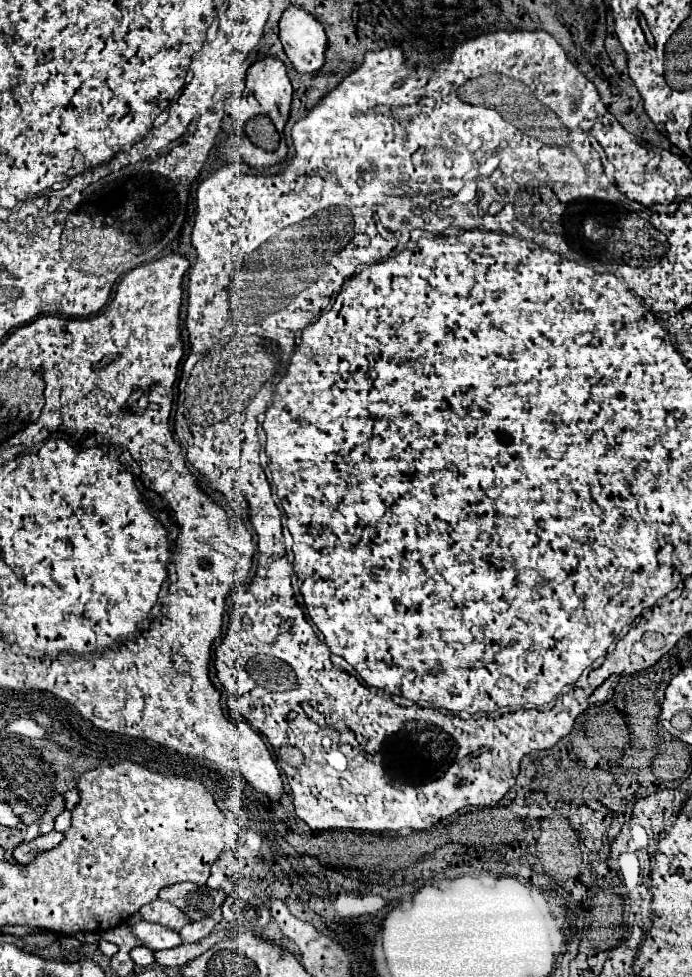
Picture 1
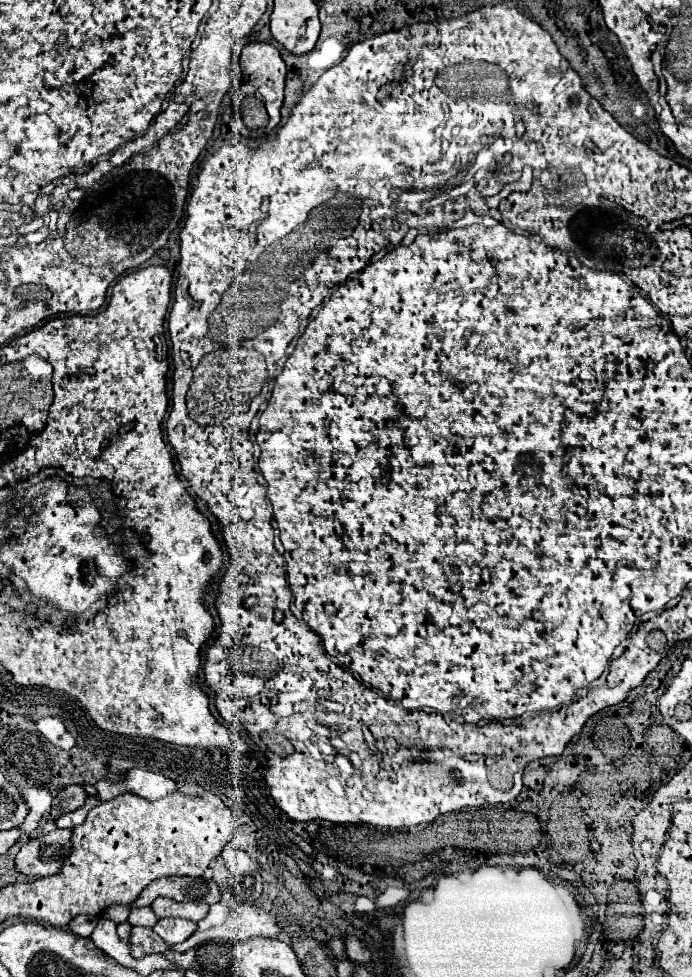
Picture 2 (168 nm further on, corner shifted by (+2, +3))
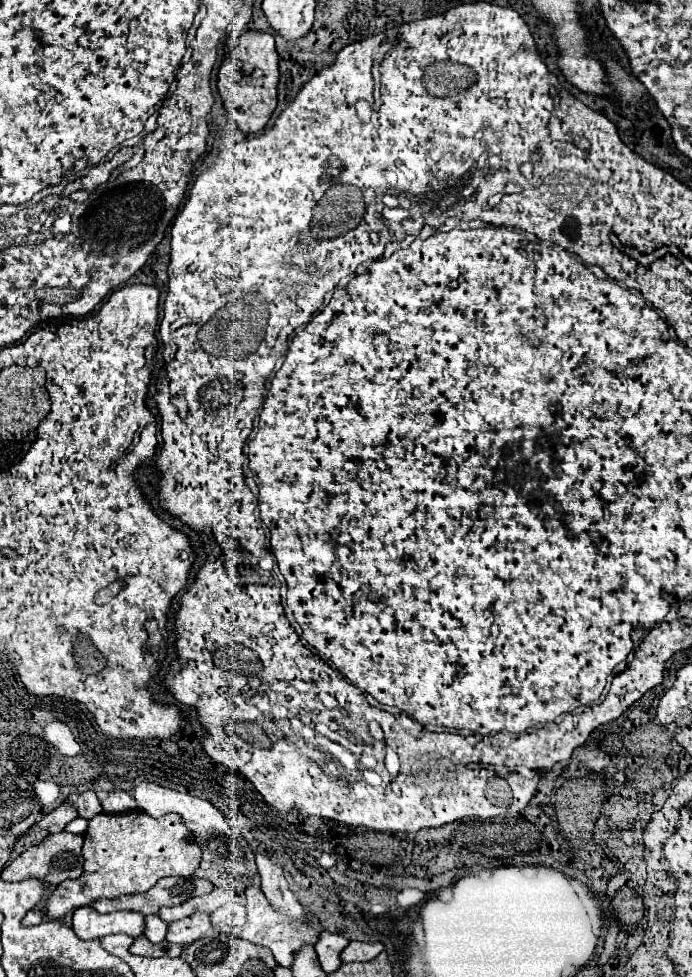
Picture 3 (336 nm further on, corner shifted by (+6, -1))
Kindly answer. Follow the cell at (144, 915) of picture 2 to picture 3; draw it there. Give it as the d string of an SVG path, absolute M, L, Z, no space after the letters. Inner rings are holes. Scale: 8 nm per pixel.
M145 916L145 936L153 942L159 944L165 940L165 932L167 932L167 922L163 922L159 916Z

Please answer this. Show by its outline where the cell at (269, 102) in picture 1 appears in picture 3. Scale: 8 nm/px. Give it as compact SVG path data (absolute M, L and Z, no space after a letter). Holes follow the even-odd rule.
M247 30L239 36L237 48L227 54L219 68L217 88L223 98L229 116L239 124L245 134L257 134L265 128L277 106L277 82L279 82L279 60L275 52L273 36L259 30Z

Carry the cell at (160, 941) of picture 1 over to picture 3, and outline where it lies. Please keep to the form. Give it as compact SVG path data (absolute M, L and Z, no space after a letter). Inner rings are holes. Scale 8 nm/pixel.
M205 912L205 914L193 914L183 920L171 922L167 930L167 940L181 946L189 946L191 942L207 934L211 934L211 914Z

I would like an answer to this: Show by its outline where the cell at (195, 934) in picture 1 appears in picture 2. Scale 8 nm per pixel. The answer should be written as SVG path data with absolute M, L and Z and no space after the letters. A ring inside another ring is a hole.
M217 902L209 908L207 916L197 924L197 930L207 930L207 928L213 928L213 926L219 926L227 920L229 914L231 914L231 910L225 906L225 902Z

